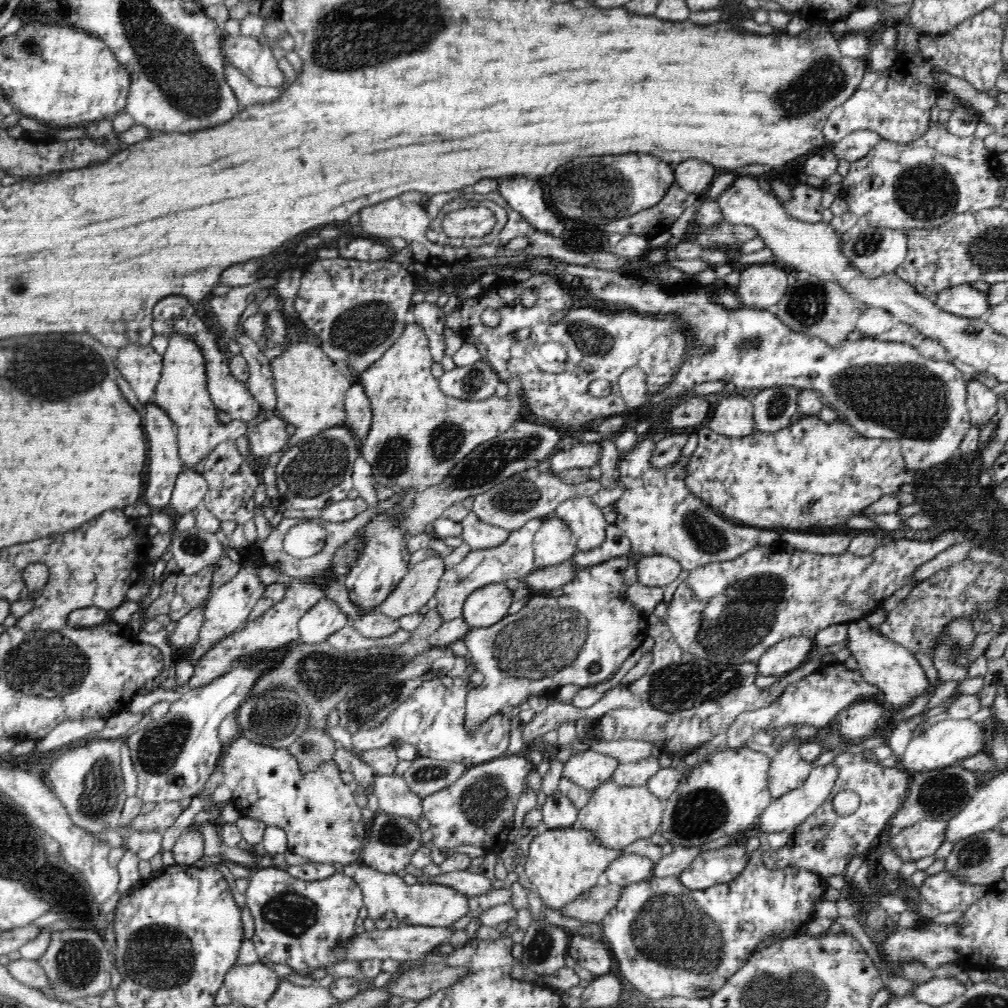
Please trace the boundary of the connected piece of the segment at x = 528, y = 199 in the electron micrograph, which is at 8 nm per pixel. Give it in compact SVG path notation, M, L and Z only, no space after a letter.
M514 176L498 185L509 208L516 210L534 229L559 237L564 230L560 218L548 207L544 188L538 180Z

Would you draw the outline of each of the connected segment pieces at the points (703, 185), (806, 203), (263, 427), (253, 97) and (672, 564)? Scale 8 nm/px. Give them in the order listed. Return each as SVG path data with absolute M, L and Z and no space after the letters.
M688 160L688 162L678 164L674 172L675 183L688 194L703 194L706 192L706 188L713 183L716 168L712 164L706 164L706 162Z
M803 183L793 189L793 199L782 202L785 211L796 220L816 224L822 221L822 191Z
M269 414L265 421L252 426L248 432L250 453L254 458L272 456L280 452L291 435L286 431L287 422L280 416Z
M230 63L225 66L225 78L242 107L268 104L282 94L282 88L257 86Z
M645 555L636 564L638 581L644 586L665 587L678 577L682 566L676 560L662 555Z

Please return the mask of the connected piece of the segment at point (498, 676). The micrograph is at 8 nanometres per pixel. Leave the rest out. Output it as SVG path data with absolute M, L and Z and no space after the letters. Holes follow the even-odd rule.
M615 557L580 569L576 578L563 586L561 596L535 593L519 612L502 618L493 626L471 629L467 633L463 641L469 649L469 663L475 664L475 670L484 674L483 683L469 690L465 700L463 725L468 732L476 730L505 706L513 706L518 710L520 704L526 703L529 695L549 697L557 694L561 686L576 684L589 687L608 680L633 651L641 648L649 636L647 614L627 597L628 586L624 582L624 572L628 566L627 557ZM596 662L600 668L590 673L588 668Z

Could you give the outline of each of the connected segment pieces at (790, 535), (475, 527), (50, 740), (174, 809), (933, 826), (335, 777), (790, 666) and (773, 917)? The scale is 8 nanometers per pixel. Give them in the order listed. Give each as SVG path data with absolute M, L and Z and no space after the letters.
M788 531L780 537L780 543L788 544L794 549L822 555L840 555L848 553L852 540L850 534L800 534Z
M472 511L461 521L461 526L463 529L461 535L462 540L470 545L471 551L492 549L501 546L506 542L506 539L508 539L510 535L510 531L508 530L482 522L482 520L478 519Z
M82 718L64 720L52 729L50 734L44 738L35 741L34 752L48 752L54 748L60 748L64 744L70 745L70 742L76 742L84 738L87 734L100 732L107 723L104 718Z
M178 801L158 803L151 812L139 813L131 822L131 830L162 832L174 824L184 809Z
M921 820L908 828L894 831L888 849L893 849L903 860L916 861L924 856L935 854L945 841L946 824L938 820Z
M241 735L236 736L234 740L223 749L223 753L219 758L219 762L223 768L224 773L224 785L226 785L230 790L232 790L232 801L233 805L239 810L241 816L248 818L257 818L264 822L265 826L277 826L278 828L282 828L287 836L287 848L292 854L300 854L300 856L304 856L304 858L308 858L308 860L312 863L326 863L329 865L334 864L334 862L338 862L338 864L349 865L352 863L360 862L361 858L361 850L363 844L365 842L366 834L368 833L368 826L364 823L362 819L362 809L355 801L356 795L354 794L355 785L344 784L341 778L341 772L338 770L338 765L334 762L334 759L327 760L326 762L320 763L319 767L310 771L309 773L303 773L298 768L298 761L296 757L286 748L276 748L270 746L264 746L260 744L256 744L256 742L252 742L248 740L248 738L244 738Z
M802 636L778 642L760 656L757 674L782 677L813 657L815 649L814 641Z
M790 832L760 833L760 846L749 852L746 868L727 883L706 890L688 890L679 876L654 878L622 885L616 906L601 920L602 938L616 956L620 974L636 991L654 1000L672 996L709 999L732 977L756 950L760 942L777 934L782 941L794 937L794 930L816 917L814 904L829 888L818 874L796 866L770 870L763 865L762 854L777 851L789 839Z

